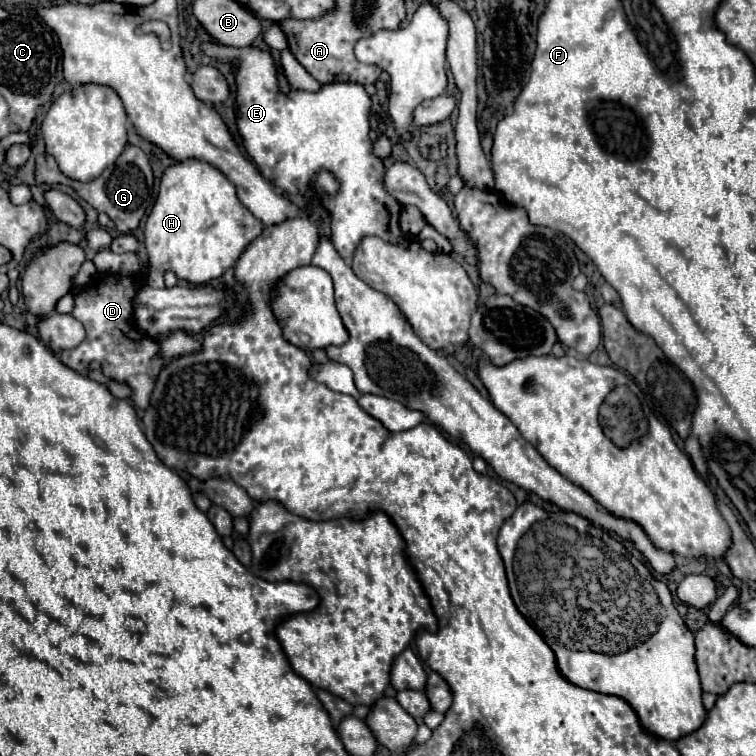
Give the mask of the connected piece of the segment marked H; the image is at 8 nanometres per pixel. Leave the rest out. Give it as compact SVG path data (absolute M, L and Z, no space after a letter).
M199 159L173 163L163 171L159 197L145 223L145 247L151 265L149 285L163 287L165 271L173 271L193 285L219 279L261 231L263 223L243 207L235 185L219 169Z

